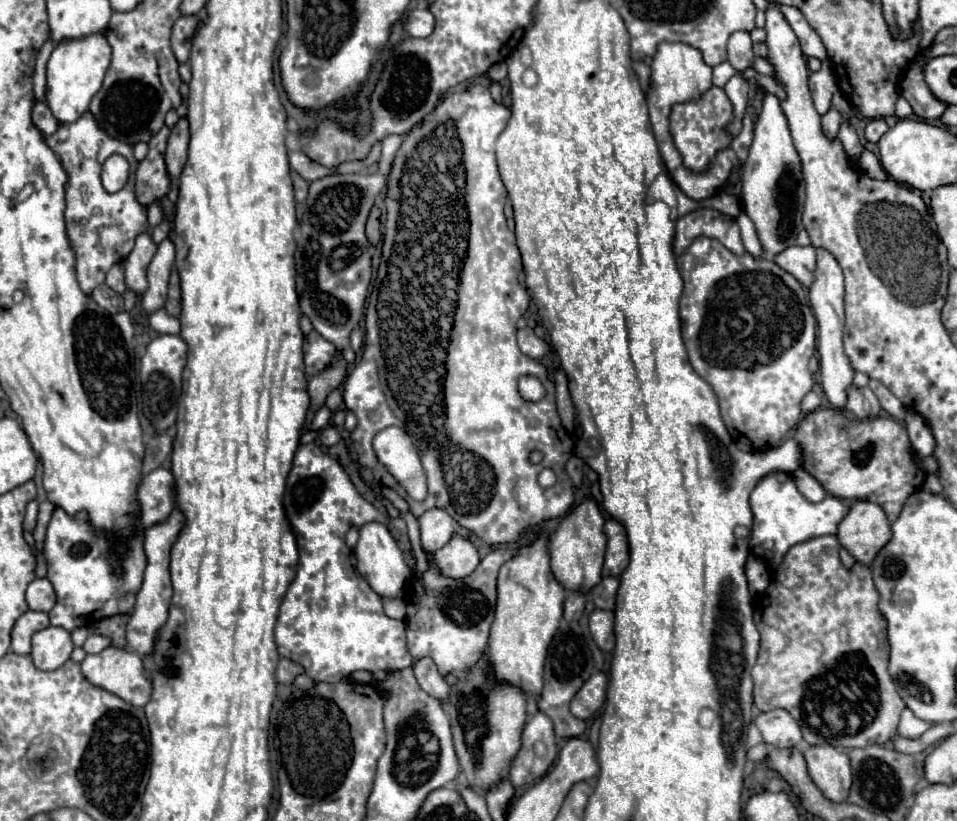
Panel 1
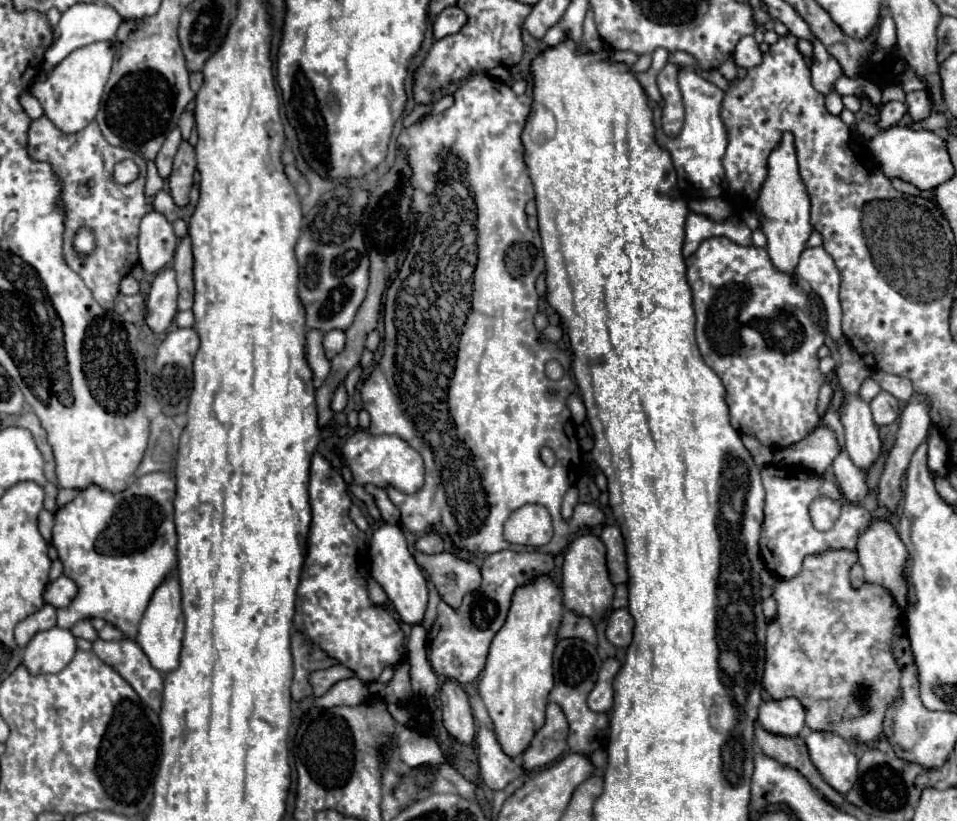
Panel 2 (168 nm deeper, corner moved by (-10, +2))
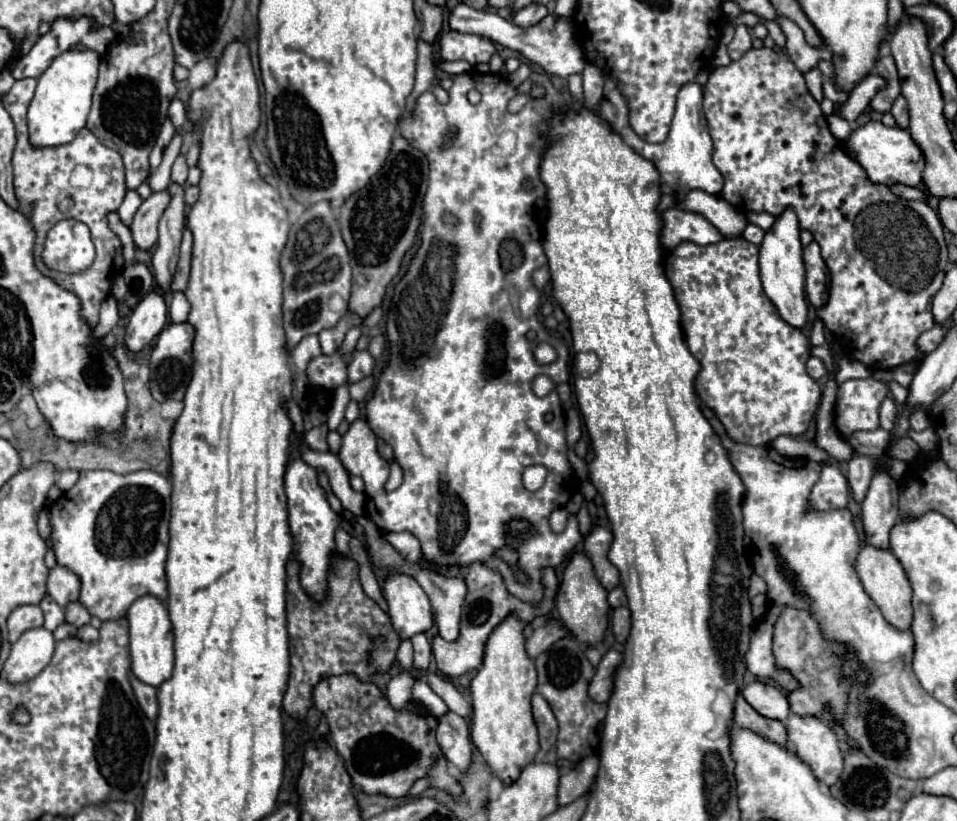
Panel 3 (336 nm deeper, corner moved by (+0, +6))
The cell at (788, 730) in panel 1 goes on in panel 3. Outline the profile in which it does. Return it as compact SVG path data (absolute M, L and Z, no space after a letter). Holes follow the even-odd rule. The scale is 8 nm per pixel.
M760 680L750 682L742 690L742 694L746 702L750 702L750 706L754 706L754 710L758 710L758 714L766 718L786 720L790 716L788 698L782 690L778 690L774 682L760 682Z

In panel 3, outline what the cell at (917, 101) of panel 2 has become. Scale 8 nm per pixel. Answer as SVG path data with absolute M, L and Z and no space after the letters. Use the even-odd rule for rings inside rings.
M898 96L896 98L896 102L894 102L894 106L892 106L892 116L894 116L894 120L896 120L896 126L898 128L908 128L908 106L906 106L906 98L904 96Z

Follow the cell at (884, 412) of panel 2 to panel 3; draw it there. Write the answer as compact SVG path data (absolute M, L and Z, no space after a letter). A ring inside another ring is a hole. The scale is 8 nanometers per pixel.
M886 398L880 406L880 426L884 430L894 430L896 426L896 418L898 418L898 410L892 398Z

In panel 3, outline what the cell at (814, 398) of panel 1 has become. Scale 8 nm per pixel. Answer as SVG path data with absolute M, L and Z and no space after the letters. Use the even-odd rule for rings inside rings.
M812 356L808 360L808 374L814 378L814 380L820 380L824 374L826 374L826 368L824 368L824 362L816 356Z

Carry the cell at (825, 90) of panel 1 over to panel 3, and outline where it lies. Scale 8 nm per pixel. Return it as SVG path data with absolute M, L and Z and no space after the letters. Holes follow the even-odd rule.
M778 16L776 22L778 22L778 26L782 28L782 32L784 32L784 36L786 36L786 52L788 52L790 60L796 64L796 68L798 68L800 72L806 72L806 70L814 68L820 58L824 58L824 60L830 60L830 58L832 58L830 50L810 46L810 44L804 40L802 30L800 30L792 20L788 20L788 18L784 18L784 16Z

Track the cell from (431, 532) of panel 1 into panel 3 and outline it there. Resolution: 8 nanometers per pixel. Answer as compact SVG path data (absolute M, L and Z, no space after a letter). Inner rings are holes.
M386 532L384 534L386 542L390 542L390 546L406 560L406 562L420 562L422 552L420 552L420 542L418 538L414 538L414 534L410 532Z

